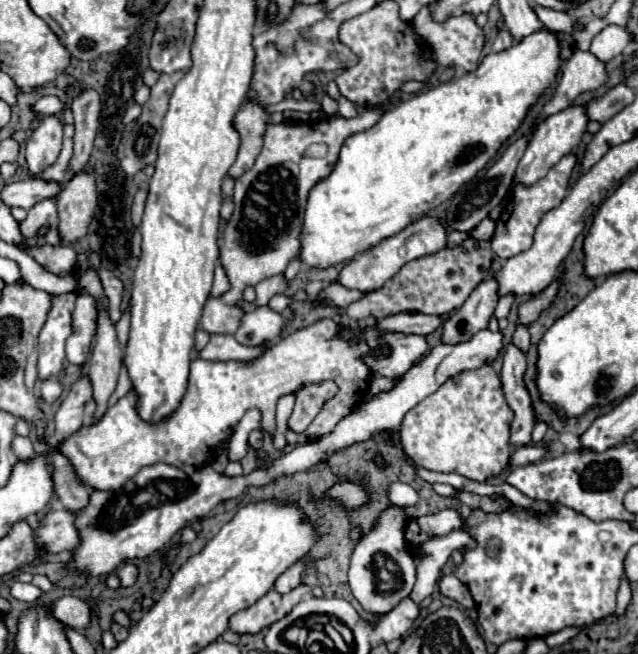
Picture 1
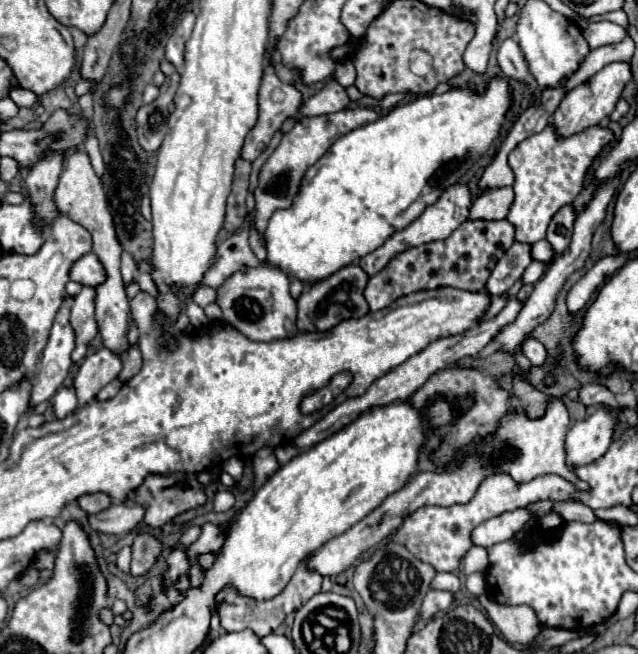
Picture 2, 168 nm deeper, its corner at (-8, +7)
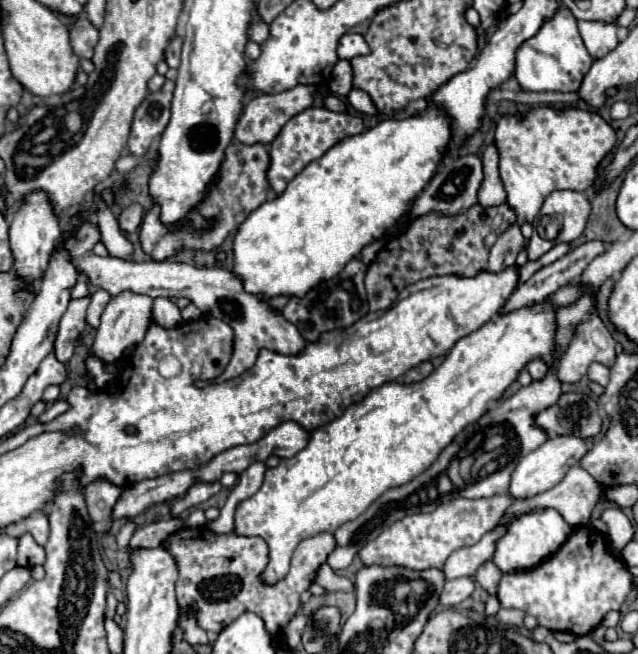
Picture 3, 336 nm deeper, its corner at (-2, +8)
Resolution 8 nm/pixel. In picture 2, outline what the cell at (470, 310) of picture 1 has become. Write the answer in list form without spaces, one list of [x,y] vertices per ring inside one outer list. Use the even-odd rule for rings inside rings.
[[[514,243],[504,257],[498,261],[498,265],[494,267],[490,279],[486,281],[486,293],[496,297],[496,295],[504,295],[524,273],[524,269],[532,263],[530,257],[530,245],[524,243]]]

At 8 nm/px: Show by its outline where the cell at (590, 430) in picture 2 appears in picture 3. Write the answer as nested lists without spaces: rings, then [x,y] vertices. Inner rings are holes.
[[[558,436],[558,438],[546,440],[540,448],[536,448],[528,456],[524,456],[518,462],[518,466],[514,468],[512,478],[510,478],[510,488],[508,488],[510,498],[524,500],[524,498],[536,496],[536,494],[540,494],[540,492],[550,490],[552,486],[556,486],[566,476],[566,472],[574,464],[578,464],[580,458],[586,454],[586,444],[588,442],[584,438],[576,438],[576,436]]]

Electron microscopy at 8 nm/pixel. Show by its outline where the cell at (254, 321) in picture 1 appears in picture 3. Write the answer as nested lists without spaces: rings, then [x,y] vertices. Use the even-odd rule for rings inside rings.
[[[90,254],[86,258],[76,260],[76,268],[88,276],[88,280],[112,296],[118,296],[124,290],[132,290],[138,294],[148,294],[152,298],[188,298],[192,304],[196,304],[202,314],[214,316],[218,320],[224,320],[234,330],[234,356],[230,364],[226,366],[224,374],[218,380],[232,380],[244,374],[254,366],[254,360],[258,358],[258,352],[262,348],[296,356],[306,348],[306,340],[302,340],[298,328],[290,324],[282,314],[276,314],[268,308],[268,302],[262,296],[254,296],[244,292],[240,278],[236,278],[230,270],[220,268],[198,268],[194,264],[184,262],[132,262],[122,258],[100,258],[96,254]]]

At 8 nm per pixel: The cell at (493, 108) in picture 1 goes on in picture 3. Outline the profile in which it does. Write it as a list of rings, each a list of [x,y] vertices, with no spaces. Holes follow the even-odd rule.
[[[426,108],[422,110],[420,114],[416,116],[410,116],[410,118],[404,118],[404,120],[386,120],[386,122],[380,122],[378,126],[358,134],[358,136],[348,136],[344,138],[342,142],[338,142],[334,148],[330,148],[320,160],[314,160],[310,162],[292,182],[288,182],[286,190],[278,196],[278,198],[270,198],[266,200],[264,204],[260,204],[254,212],[250,212],[250,216],[246,216],[246,220],[238,226],[236,230],[236,236],[234,236],[234,242],[232,242],[232,272],[234,276],[238,276],[242,280],[242,286],[248,294],[254,294],[254,296],[262,296],[264,300],[272,300],[276,296],[306,296],[306,292],[316,286],[320,280],[328,280],[328,278],[334,278],[338,272],[342,272],[342,268],[346,266],[348,260],[356,258],[364,246],[372,244],[374,240],[382,238],[392,226],[396,226],[396,222],[410,210],[412,202],[416,200],[414,196],[420,194],[424,190],[424,186],[432,180],[432,176],[436,174],[438,170],[438,164],[444,156],[444,150],[448,146],[448,140],[450,140],[450,118],[438,110],[438,108]]]

